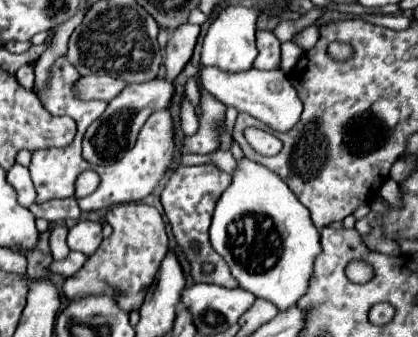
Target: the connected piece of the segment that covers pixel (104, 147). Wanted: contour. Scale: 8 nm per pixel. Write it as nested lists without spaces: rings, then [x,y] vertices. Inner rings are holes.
[[[155,78],[145,84],[131,84],[125,90],[121,90],[121,94],[117,94],[117,98],[109,102],[101,118],[97,118],[97,122],[87,128],[83,138],[83,158],[89,160],[91,164],[113,164],[121,160],[133,148],[133,142],[137,140],[137,134],[145,120],[149,118],[149,114],[167,108],[171,96],[173,84],[161,78]]]

